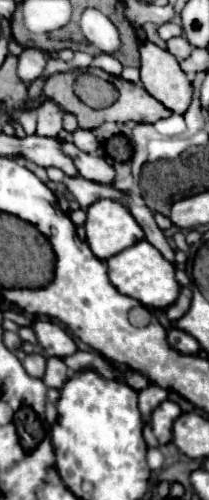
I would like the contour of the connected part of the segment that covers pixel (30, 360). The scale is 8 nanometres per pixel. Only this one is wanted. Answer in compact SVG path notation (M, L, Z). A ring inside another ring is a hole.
M30 353L30 355L26 355L24 369L28 371L28 375L42 379L44 371L46 371L46 357L42 353Z

